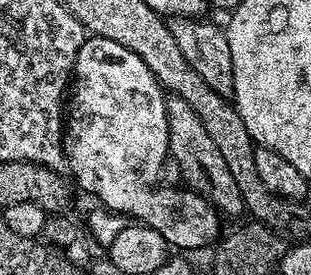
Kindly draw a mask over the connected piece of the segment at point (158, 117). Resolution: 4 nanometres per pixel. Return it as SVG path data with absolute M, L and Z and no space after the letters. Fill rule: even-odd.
M89 36L85 43L81 45L81 49L75 59L74 65L74 82L72 85L72 92L68 101L68 108L66 111L66 122L64 125L64 153L67 158L74 157L74 167L72 173L80 185L81 189L98 197L99 201L106 209L122 214L126 217L132 218L143 225L148 225L152 229L156 229L162 237L168 242L169 246L173 248L180 248L177 250L186 251L182 249L198 249L210 244L218 235L220 225L218 223L219 214L215 206L209 202L205 197L199 196L198 193L191 189L184 190L184 193L178 193L174 189L166 189L161 192L155 189L158 177L162 171L164 161L169 156L168 143L168 125L166 113L166 95L163 86L159 83L157 77L149 67L144 63L138 55L131 49L124 47L122 44L116 43L114 40L104 39L103 37Z

